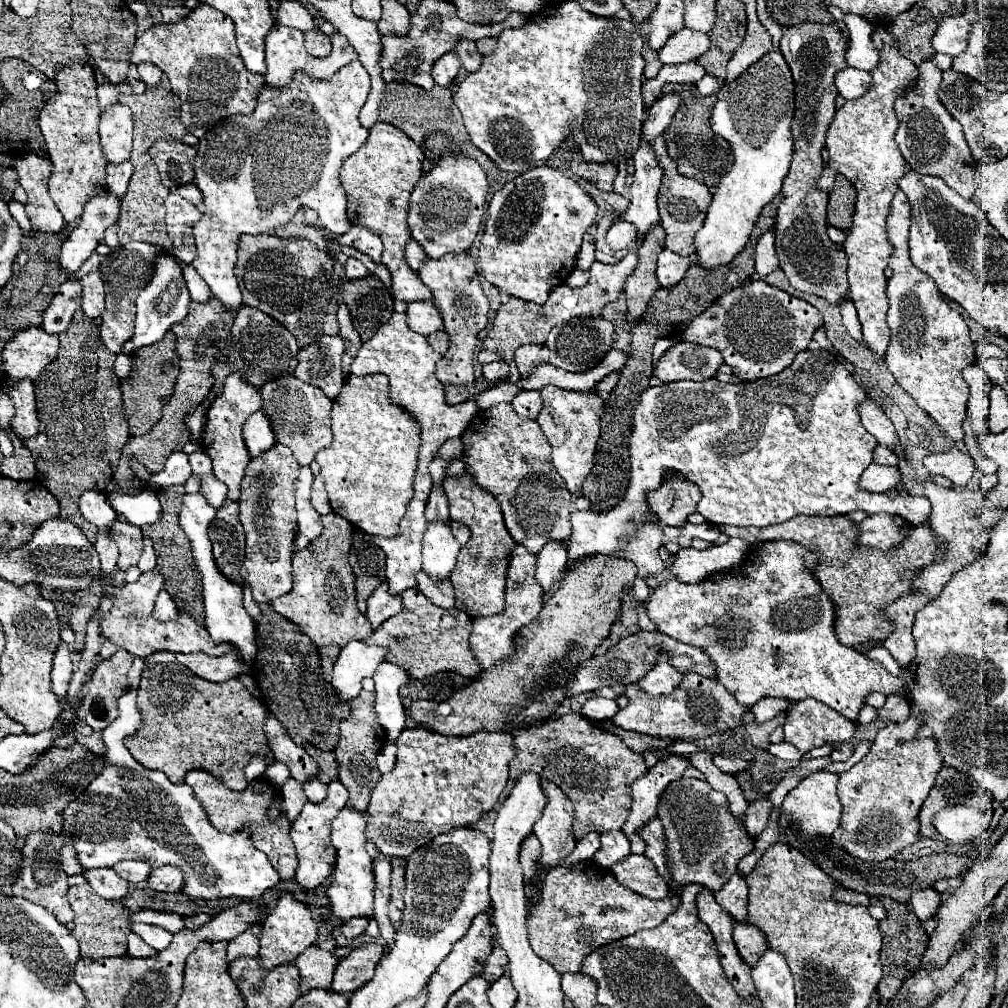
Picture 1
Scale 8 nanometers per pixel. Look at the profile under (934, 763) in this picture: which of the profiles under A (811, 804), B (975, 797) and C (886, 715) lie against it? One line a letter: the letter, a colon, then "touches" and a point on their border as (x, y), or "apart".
A: touches (840, 805)
B: touches (926, 798)
C: touches (899, 722)

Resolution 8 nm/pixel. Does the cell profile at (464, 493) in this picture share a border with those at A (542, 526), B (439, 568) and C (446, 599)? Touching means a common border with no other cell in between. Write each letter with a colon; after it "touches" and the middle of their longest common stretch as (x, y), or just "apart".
A: touches (498, 503)
B: touches (455, 563)
C: touches (453, 591)

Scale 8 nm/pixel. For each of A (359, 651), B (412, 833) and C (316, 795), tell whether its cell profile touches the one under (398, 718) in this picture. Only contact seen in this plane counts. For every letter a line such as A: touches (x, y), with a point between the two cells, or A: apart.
A: touches (377, 667)
B: touches (399, 735)
C: apart

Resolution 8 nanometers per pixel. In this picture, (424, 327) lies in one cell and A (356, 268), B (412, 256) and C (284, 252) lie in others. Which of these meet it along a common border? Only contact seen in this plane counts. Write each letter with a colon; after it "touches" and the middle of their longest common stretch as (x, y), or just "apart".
A: apart
B: apart
C: apart

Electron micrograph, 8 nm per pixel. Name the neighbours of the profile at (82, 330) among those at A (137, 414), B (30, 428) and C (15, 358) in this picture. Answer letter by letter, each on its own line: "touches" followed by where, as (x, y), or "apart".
A: touches (124, 408)
B: touches (36, 412)
C: touches (52, 360)

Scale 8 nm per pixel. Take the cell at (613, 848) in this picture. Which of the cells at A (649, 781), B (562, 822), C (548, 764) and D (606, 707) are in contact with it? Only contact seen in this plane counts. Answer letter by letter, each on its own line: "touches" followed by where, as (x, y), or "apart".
A: touches (628, 840)
B: apart
C: touches (610, 829)
D: apart

